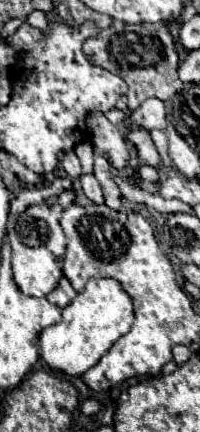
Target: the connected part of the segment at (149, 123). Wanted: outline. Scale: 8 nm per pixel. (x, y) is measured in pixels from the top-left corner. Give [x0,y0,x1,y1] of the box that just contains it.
[130,99,166,129]

